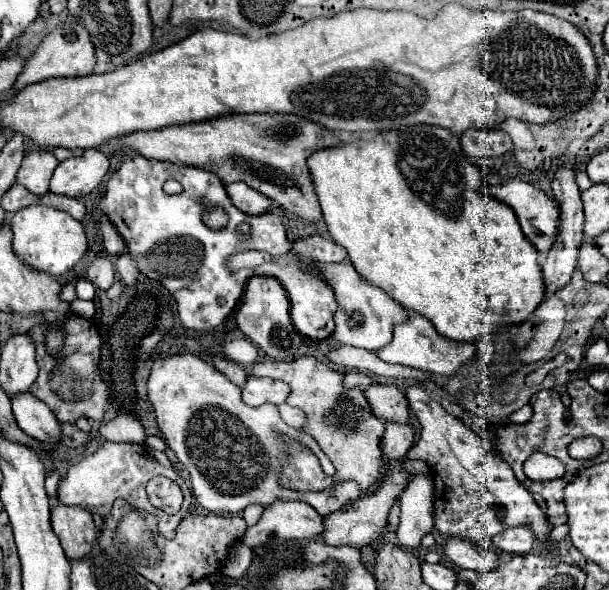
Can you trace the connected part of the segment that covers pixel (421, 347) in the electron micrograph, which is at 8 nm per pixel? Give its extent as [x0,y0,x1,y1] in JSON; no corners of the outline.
[374,315,478,377]

